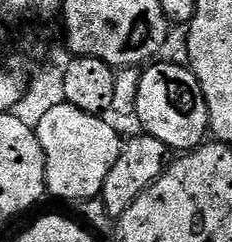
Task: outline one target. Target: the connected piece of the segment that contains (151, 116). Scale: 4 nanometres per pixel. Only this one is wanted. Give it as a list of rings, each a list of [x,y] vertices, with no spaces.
[[[154,61],[141,70],[136,121],[141,121],[140,129],[144,133],[159,140],[170,151],[192,152],[210,133],[207,100],[188,65],[176,66],[173,62],[161,61]]]

